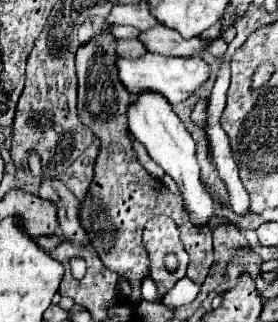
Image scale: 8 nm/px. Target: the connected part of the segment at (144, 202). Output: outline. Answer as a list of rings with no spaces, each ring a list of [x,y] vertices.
[[[99,33],[95,39],[91,39],[87,45],[81,45],[77,51],[77,77],[79,77],[79,103],[77,103],[77,111],[79,111],[79,119],[83,121],[83,125],[87,125],[93,135],[101,141],[99,147],[99,155],[95,161],[95,175],[93,175],[93,183],[89,185],[89,191],[81,203],[81,211],[79,211],[79,219],[83,221],[83,229],[87,229],[89,241],[93,245],[93,249],[97,251],[99,259],[117,275],[127,277],[131,281],[133,293],[129,297],[131,305],[139,305],[139,297],[141,297],[141,279],[149,275],[149,257],[147,251],[141,243],[141,231],[143,225],[147,223],[147,219],[151,219],[153,215],[169,215],[175,225],[179,227],[179,235],[181,235],[181,243],[185,247],[185,251],[189,253],[189,269],[187,269],[187,277],[195,283],[203,283],[211,263],[213,263],[213,245],[211,245],[211,229],[203,227],[203,229],[195,229],[189,221],[189,215],[183,207],[183,199],[177,193],[171,193],[167,189],[167,185],[163,185],[159,179],[151,177],[141,163],[135,157],[133,151],[133,143],[129,137],[129,129],[127,129],[127,109],[129,105],[133,105],[137,99],[121,85],[117,71],[115,71],[115,37],[111,33]]]

